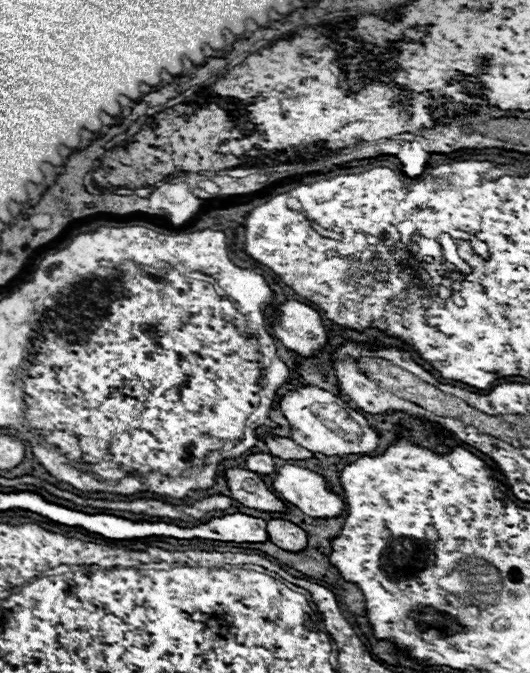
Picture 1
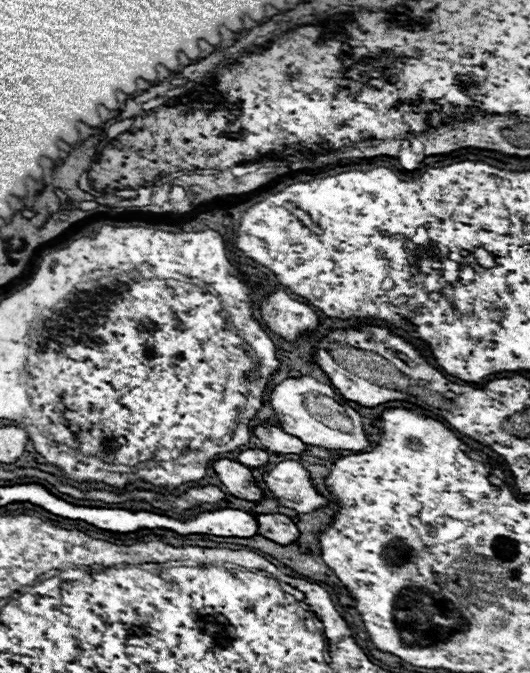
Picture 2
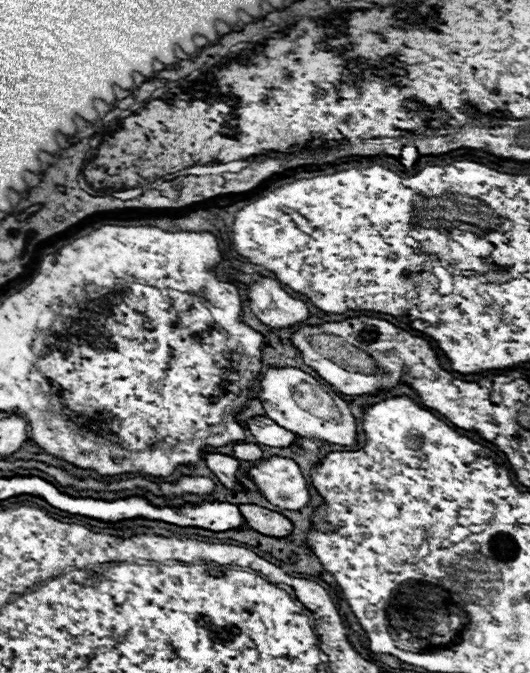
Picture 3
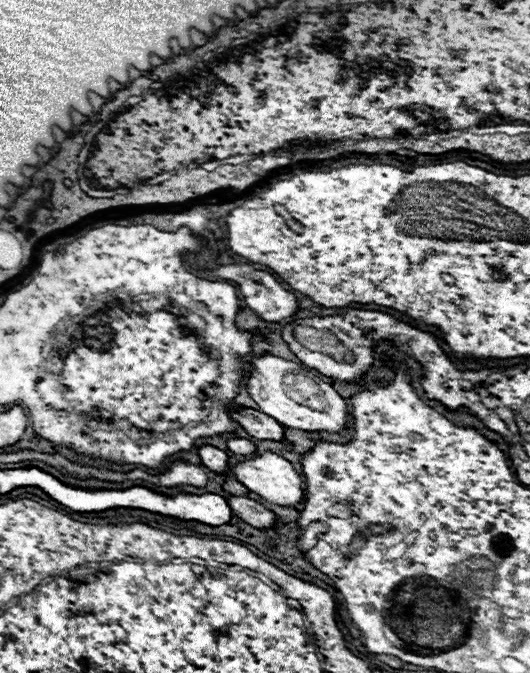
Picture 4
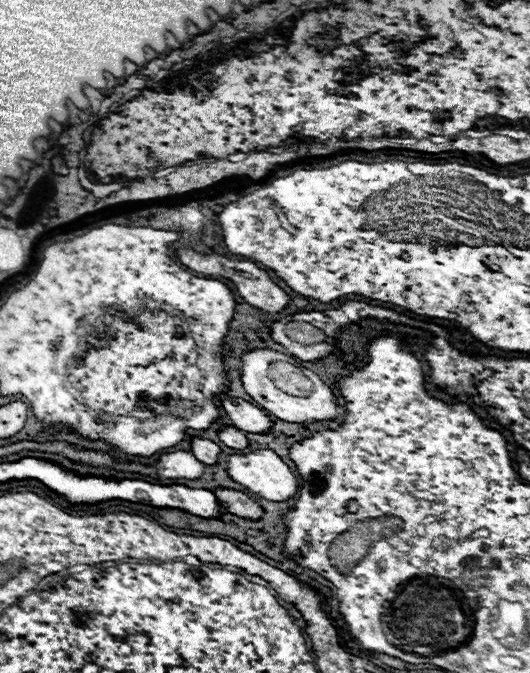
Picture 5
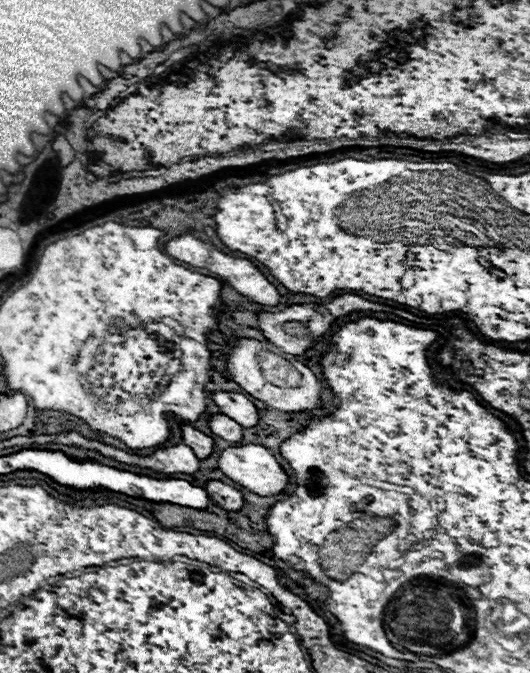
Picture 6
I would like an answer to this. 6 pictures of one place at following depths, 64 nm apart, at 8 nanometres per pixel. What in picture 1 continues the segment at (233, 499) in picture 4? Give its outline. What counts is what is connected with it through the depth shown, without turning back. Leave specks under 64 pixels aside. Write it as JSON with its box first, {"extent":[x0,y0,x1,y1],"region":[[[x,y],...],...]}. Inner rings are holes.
{"extent":[266,518,306,552],"region":[[[272,518],[266,522],[266,532],[270,542],[280,546],[282,550],[298,552],[306,546],[306,532],[284,518]]]}

